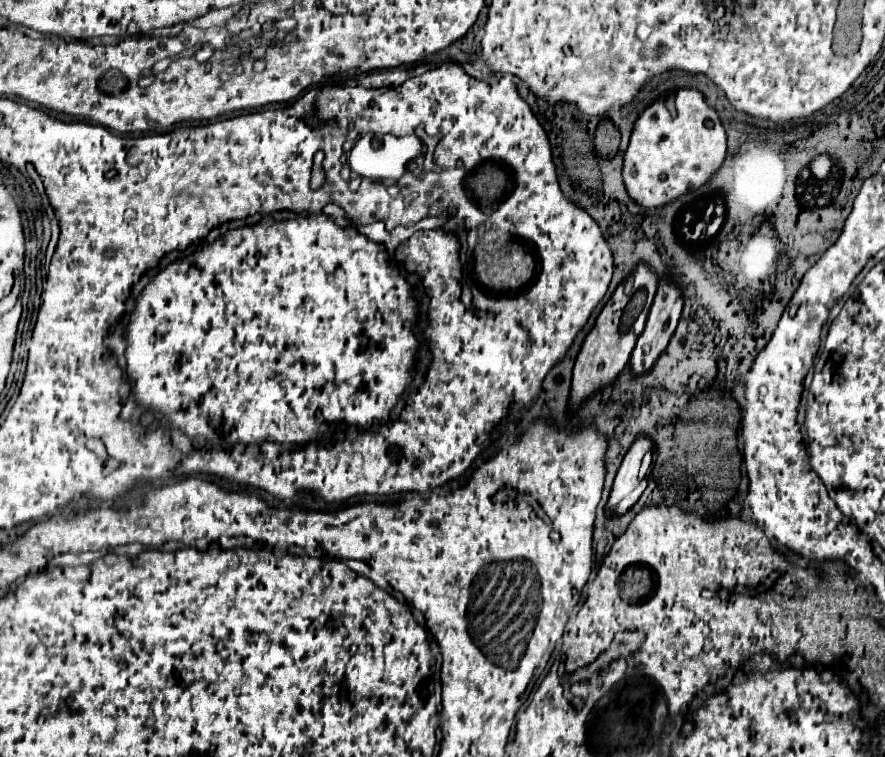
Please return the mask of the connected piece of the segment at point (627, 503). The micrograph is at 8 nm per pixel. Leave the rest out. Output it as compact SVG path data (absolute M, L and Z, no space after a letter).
M641 438L635 440L635 444L629 448L629 452L623 458L623 464L615 476L613 490L607 504L617 506L617 516L623 516L633 504L639 500L643 490L647 488L647 478L639 480L639 466L643 456L651 450L651 440Z

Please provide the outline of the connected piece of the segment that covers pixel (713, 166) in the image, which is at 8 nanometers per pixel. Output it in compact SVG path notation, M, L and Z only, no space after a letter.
M679 90L675 96L675 112L669 112L663 100L651 104L635 122L633 136L629 148L625 152L625 166L623 166L623 182L627 194L643 208L661 208L669 202L677 200L689 190L689 184L695 188L707 186L713 176L719 172L727 152L727 136L721 126L717 112L705 102L703 94L697 90Z

